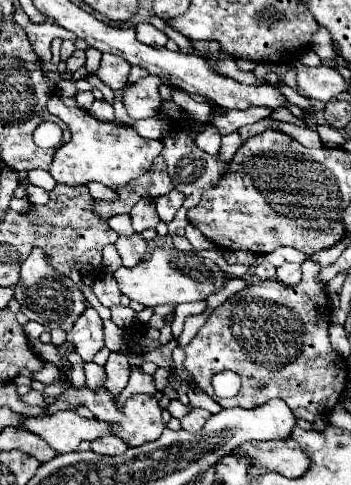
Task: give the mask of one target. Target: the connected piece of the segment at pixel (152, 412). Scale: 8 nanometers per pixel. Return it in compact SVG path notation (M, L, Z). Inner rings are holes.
M69 386L57 400L55 404L51 406L51 410L75 410L79 406L85 406L93 412L95 420L101 420L101 422L107 422L111 432L121 438L127 446L135 448L135 446L141 446L141 444L147 444L147 442L153 442L155 438L159 438L159 434L165 430L165 424L161 420L161 408L157 404L157 398L151 396L151 394L133 394L129 396L123 404L119 404L117 398L113 398L105 388L99 388L99 390L89 390L89 388L75 388L75 386Z

